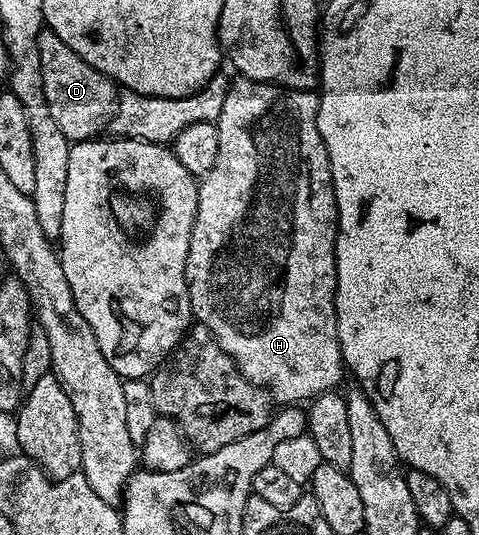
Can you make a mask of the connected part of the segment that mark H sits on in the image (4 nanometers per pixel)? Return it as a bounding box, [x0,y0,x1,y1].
[185,77,346,404]

